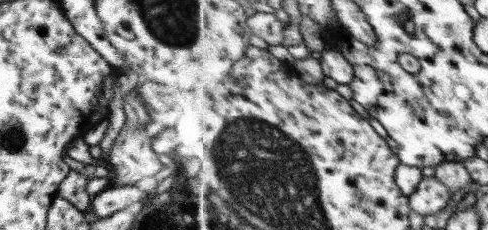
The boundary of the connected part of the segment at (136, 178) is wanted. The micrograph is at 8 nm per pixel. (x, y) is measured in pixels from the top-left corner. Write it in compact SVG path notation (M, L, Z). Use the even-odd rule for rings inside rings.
M146 124L123 127L112 145L106 165L117 175L115 181L120 186L135 186L161 171L163 165L150 146L152 137L145 134L145 128Z

